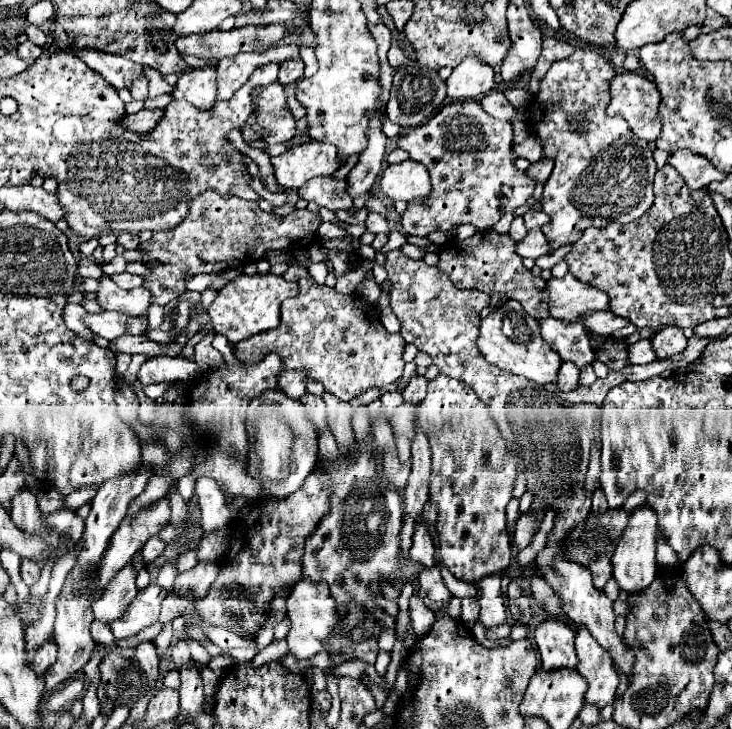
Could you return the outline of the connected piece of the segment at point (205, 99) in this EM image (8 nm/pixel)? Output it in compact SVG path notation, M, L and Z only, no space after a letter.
M215 64L205 68L191 68L179 76L179 82L173 92L175 100L187 100L199 110L211 110L217 98L215 82Z

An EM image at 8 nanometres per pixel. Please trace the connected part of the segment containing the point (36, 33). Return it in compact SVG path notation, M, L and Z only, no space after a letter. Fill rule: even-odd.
M27 26L25 34L27 34L27 38L29 38L33 44L37 44L37 46L45 46L45 44L47 44L47 34L45 34L41 28L37 28L37 26Z

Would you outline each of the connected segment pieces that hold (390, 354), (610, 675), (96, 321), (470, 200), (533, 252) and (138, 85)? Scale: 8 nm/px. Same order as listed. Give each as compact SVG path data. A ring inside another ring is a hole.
M313 278L299 280L299 288L301 290L295 298L289 298L281 304L281 324L275 330L267 330L237 344L235 356L241 362L259 362L269 352L277 352L285 362L285 370L303 370L309 382L321 382L325 386L325 392L331 392L339 400L351 400L367 388L383 388L401 378L405 366L401 358L405 340L401 338L401 334L389 334L385 330L373 304L369 304L363 296L343 296L327 284L317 284Z
M579 628L575 648L579 658L577 672L587 680L589 686L585 692L585 704L593 704L599 708L613 704L619 676L607 650L597 644L597 640L587 632L587 628Z
M103 310L99 314L87 314L83 322L89 330L105 340L115 340L117 336L123 336L127 332L127 316L119 312Z
M477 100L445 104L427 124L403 132L397 140L397 146L409 152L411 160L421 162L427 168L433 184L431 200L427 200L427 204L409 204L407 212L401 216L401 224L411 236L427 236L435 230L449 232L459 224L473 224L477 230L491 228L503 214L509 214L515 208L523 206L531 198L535 188L535 180L515 168L517 156L513 152L511 124L487 116Z
M531 228L527 230L527 236L517 242L517 250L515 250L521 258L533 258L537 260L539 256L547 254L549 248L547 248L547 240L543 236L543 232L539 228Z
M147 76L135 78L135 80L131 82L131 88L129 88L131 96L133 96L135 100L147 100L147 84L149 84L149 78L147 78Z

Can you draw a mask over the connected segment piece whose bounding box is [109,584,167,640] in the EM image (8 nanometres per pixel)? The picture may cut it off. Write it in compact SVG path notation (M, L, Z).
M151 584L147 590L141 590L137 598L129 604L125 618L113 620L110 628L117 640L126 639L141 632L143 628L155 624L159 620L161 602L165 600L167 590L157 584Z

